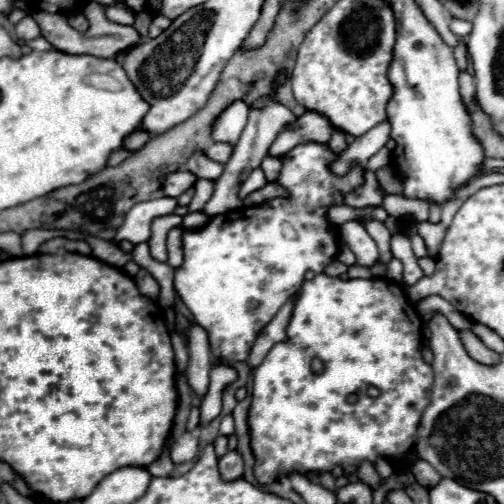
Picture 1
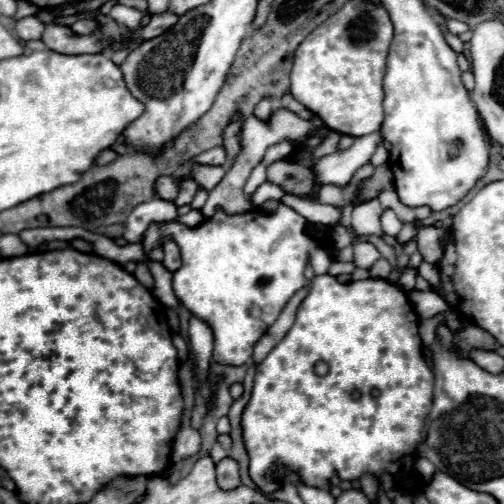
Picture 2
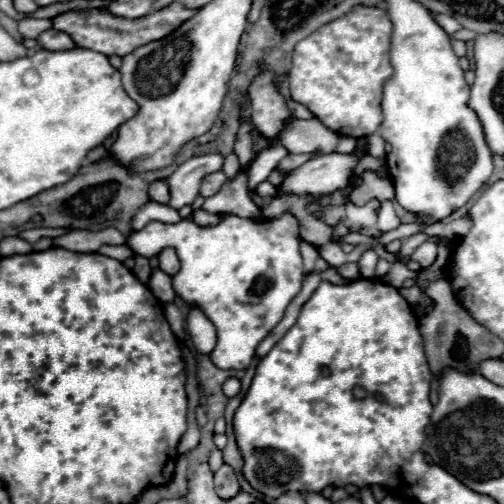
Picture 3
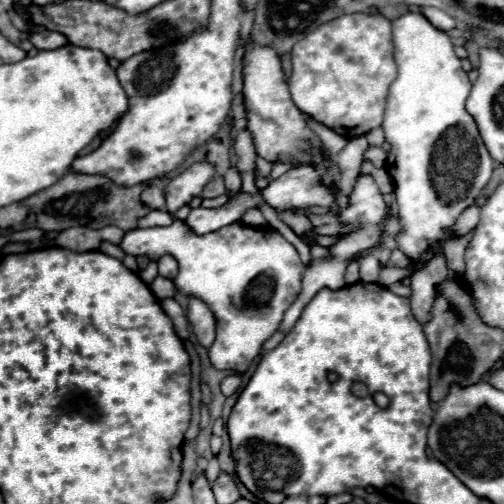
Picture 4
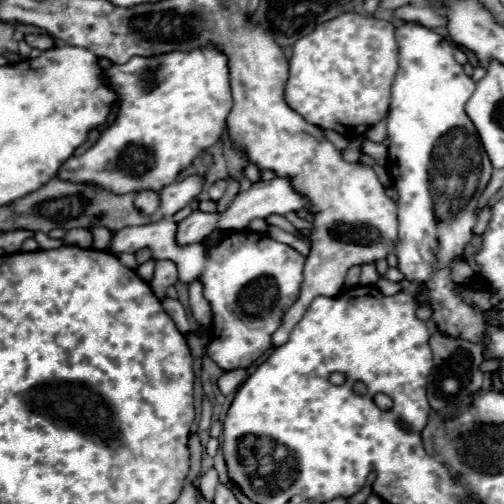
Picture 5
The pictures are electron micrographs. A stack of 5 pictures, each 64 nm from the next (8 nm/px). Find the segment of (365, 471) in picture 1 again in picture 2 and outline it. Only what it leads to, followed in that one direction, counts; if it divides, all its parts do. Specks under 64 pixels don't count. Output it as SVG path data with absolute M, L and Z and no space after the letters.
M364 474L364 476L360 476L360 488L364 490L364 494L366 494L370 500L376 496L378 486L380 486L380 482L376 480L376 476L372 476L372 474Z

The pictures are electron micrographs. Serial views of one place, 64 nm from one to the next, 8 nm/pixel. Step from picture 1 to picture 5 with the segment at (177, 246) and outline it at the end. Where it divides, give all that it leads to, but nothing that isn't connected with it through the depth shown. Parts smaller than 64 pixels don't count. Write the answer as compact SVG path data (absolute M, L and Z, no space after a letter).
M158 260L156 262L156 272L154 272L154 280L150 282L154 294L158 298L166 296L166 288L178 282L178 270L176 264L172 264L172 260Z

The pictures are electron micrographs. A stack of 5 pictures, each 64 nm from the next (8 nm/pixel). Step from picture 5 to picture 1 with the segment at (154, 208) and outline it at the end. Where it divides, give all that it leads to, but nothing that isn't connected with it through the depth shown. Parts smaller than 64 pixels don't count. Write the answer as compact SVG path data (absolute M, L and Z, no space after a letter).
M178 170L174 174L170 174L162 186L164 194L166 196L172 196L172 198L178 198L180 194L184 194L188 188L194 186L194 182L198 180L198 176L192 176L192 172L188 170Z

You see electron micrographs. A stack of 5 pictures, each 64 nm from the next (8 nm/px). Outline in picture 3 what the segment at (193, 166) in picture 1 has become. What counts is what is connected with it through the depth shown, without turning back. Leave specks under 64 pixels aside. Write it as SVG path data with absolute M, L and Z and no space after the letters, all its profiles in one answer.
M218 170L218 172L212 172L212 174L204 176L202 186L200 186L200 194L202 194L204 198L212 196L212 194L216 194L216 192L222 188L222 184L224 184L224 182L226 182L226 174L224 174L222 170Z

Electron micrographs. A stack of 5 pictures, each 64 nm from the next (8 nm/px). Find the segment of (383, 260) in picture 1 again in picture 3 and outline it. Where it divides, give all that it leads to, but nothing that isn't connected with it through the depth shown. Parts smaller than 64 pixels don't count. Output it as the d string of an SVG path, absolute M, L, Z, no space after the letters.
M370 200L364 206L348 204L346 214L348 214L348 220L350 220L350 230L354 232L354 226L358 226L358 228L374 226L376 220L378 220L378 212L380 212L380 202L378 200Z

